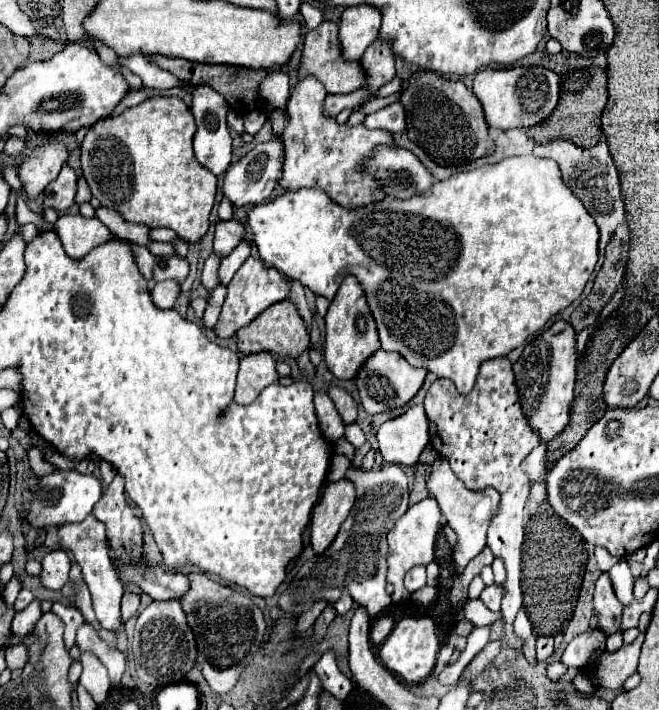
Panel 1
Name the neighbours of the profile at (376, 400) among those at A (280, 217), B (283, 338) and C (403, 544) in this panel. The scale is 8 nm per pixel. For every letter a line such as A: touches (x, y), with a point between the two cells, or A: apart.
A: touches (406, 360)
B: apart
C: apart

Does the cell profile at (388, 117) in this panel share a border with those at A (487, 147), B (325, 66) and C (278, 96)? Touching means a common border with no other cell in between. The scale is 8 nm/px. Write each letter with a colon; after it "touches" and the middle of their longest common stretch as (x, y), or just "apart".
A: touches (404, 113)
B: apart
C: apart

